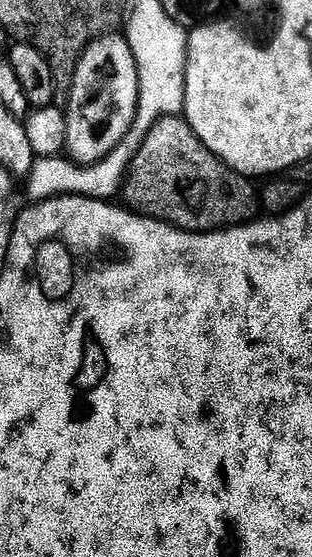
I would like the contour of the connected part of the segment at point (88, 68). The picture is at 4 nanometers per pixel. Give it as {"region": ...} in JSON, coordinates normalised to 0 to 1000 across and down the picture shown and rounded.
{"region":[[[369,63],[295,74],[237,122],[240,154],[228,160],[228,183],[208,189],[208,268],[224,287],[285,298],[349,280],[429,221],[446,174],[442,115],[417,77],[397,65]]]}

